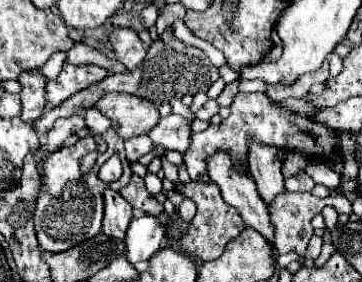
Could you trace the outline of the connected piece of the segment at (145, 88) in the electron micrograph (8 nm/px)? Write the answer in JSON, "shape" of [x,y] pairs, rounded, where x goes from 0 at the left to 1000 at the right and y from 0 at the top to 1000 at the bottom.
{"shape":[[[467,110],[445,117],[434,145],[423,145],[423,160],[412,167],[406,209],[373,245],[373,252],[340,252],[340,259],[301,259],[285,287],[207,330],[202,344],[191,344],[180,365],[135,387],[124,408],[113,408],[102,429],[91,429],[91,457],[102,465],[102,479],[119,493],[124,472],[135,472],[135,457],[146,457],[146,436],[169,415],[191,415],[218,401],[224,387],[240,387],[246,365],[268,365],[273,344],[307,330],[307,323],[340,323],[340,330],[373,330],[384,344],[401,344],[423,365],[450,365],[456,351],[500,351],[506,337],[539,337],[550,323],[572,323],[583,309],[583,294],[594,294],[605,280],[605,245],[577,216],[577,202],[528,160],[500,152],[494,138],[483,138]]]}

